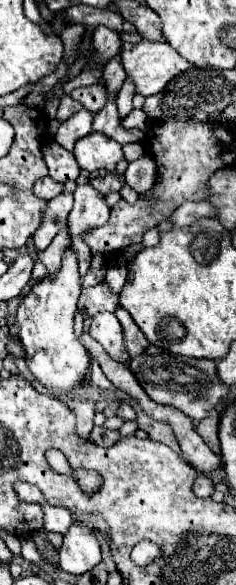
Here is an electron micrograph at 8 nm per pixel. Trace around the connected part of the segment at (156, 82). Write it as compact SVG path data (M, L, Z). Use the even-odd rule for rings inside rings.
M148 40L138 44L124 42L120 62L126 70L126 76L134 82L136 94L142 96L158 94L174 76L192 68L192 64L182 60L182 56L178 56L170 44L150 44Z

